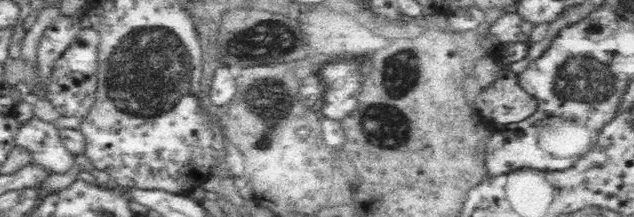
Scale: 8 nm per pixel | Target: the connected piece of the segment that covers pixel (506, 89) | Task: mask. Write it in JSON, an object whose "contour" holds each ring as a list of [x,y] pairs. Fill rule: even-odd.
{"contour":[[[506,71],[506,75],[501,74],[493,88],[485,90],[477,98],[481,114],[497,124],[511,124],[529,118],[537,106],[529,104],[531,102],[529,96],[522,94],[517,84],[518,77],[513,72]]]}

